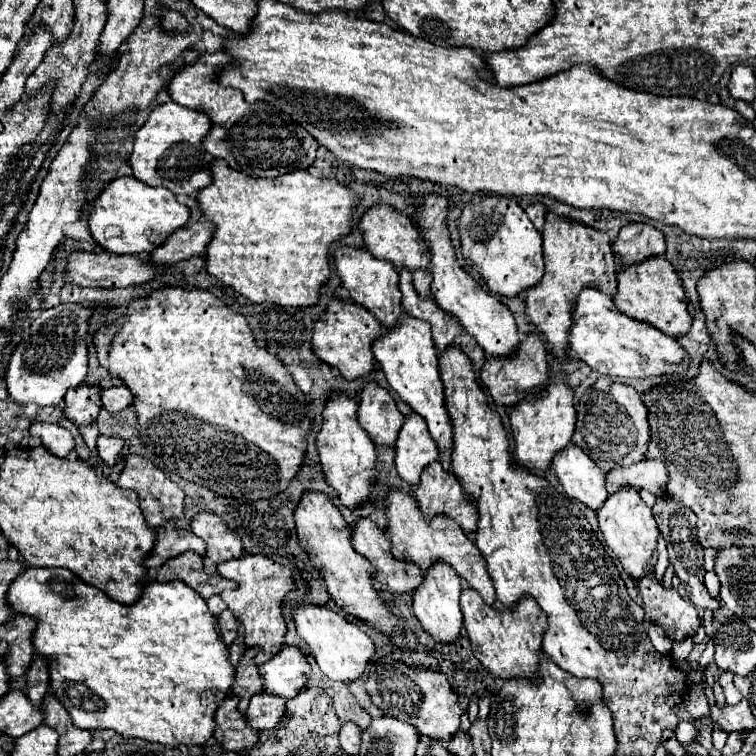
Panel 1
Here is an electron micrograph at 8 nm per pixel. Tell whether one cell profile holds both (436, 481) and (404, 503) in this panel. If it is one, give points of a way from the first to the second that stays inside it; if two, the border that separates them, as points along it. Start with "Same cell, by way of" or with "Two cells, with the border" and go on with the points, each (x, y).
Two cells, with the border (413, 494), (417, 499), (419, 510), (426, 519), (436, 515), (450, 516), (454, 523), (457, 523), (468, 535), (471, 535)

